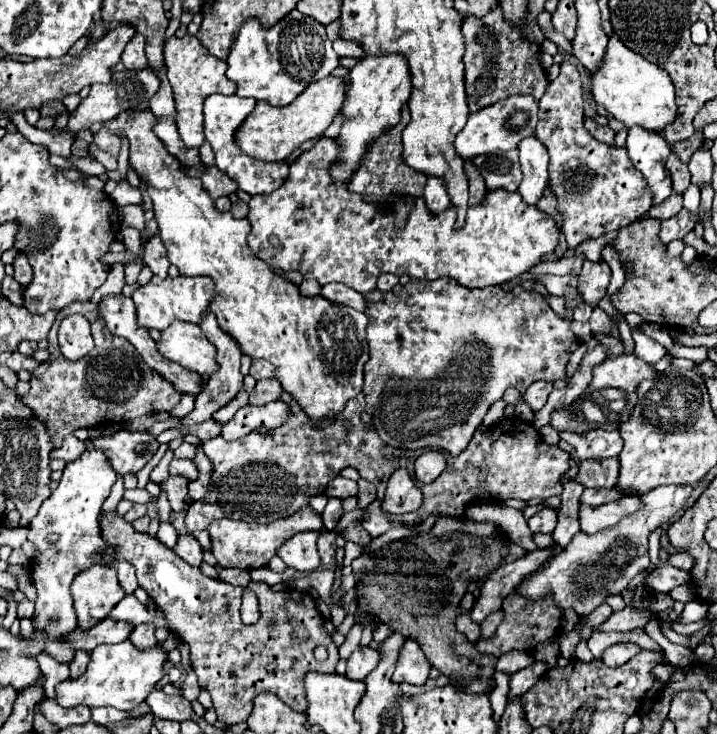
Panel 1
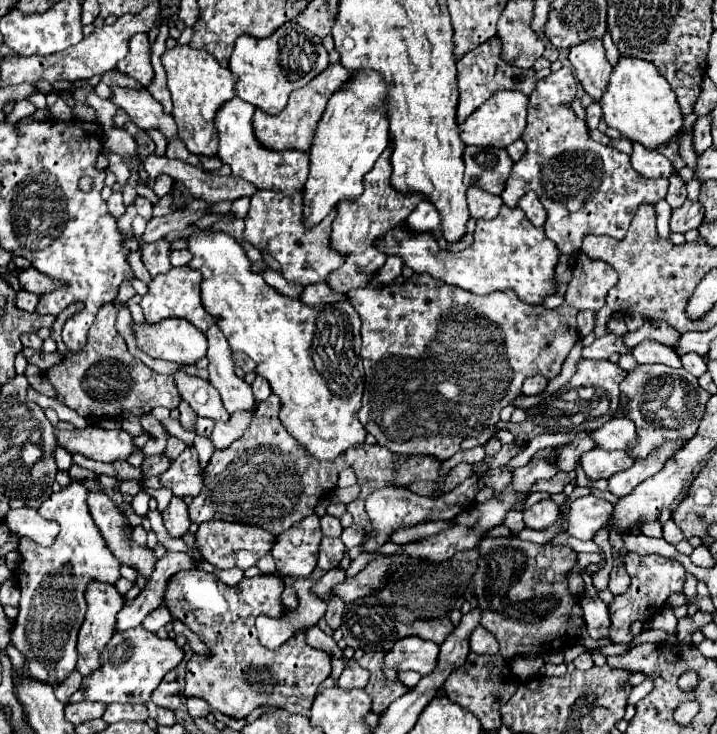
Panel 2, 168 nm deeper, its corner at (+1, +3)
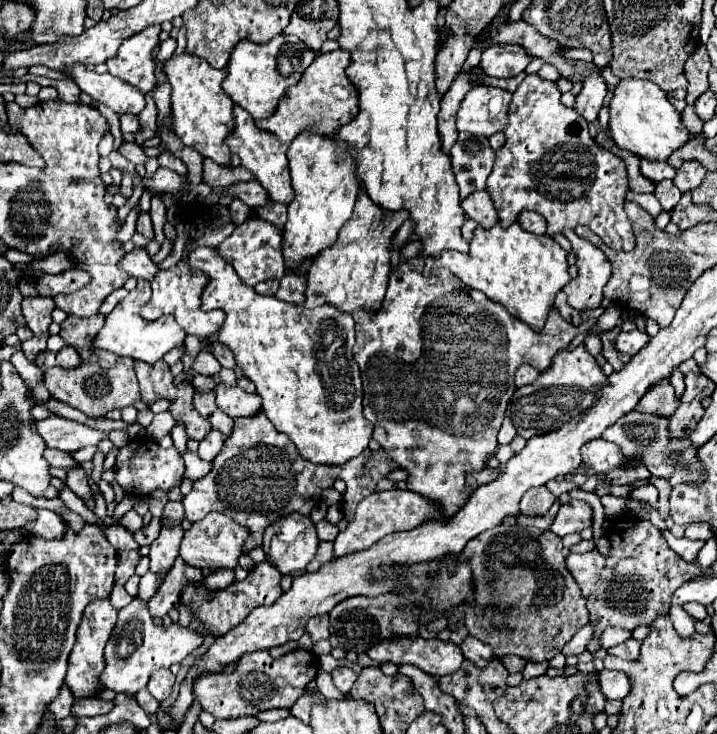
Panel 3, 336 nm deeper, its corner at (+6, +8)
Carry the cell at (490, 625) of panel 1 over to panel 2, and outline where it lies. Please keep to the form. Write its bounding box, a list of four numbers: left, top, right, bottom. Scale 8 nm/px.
[471,627,499,655]

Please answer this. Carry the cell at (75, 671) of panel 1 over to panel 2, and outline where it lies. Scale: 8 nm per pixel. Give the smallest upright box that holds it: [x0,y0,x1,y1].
[55,669,83,703]

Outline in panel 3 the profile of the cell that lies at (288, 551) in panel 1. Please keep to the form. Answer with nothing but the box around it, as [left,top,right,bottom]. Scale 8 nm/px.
[264,514,318,574]

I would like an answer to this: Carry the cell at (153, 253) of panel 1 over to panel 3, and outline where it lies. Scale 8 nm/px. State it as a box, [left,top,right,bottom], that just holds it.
[118,248,158,280]

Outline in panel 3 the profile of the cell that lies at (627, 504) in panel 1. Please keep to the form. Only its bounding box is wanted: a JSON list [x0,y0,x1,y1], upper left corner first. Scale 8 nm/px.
[550,500,592,538]

